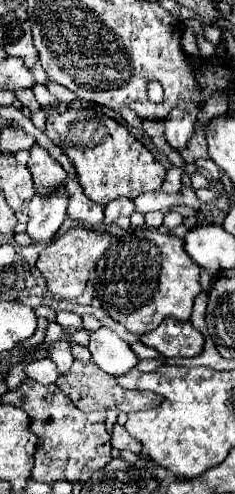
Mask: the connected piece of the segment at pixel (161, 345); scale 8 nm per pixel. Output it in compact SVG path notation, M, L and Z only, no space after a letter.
M168 318L157 330L143 334L141 342L155 348L165 358L191 358L203 352L205 338L191 322Z

